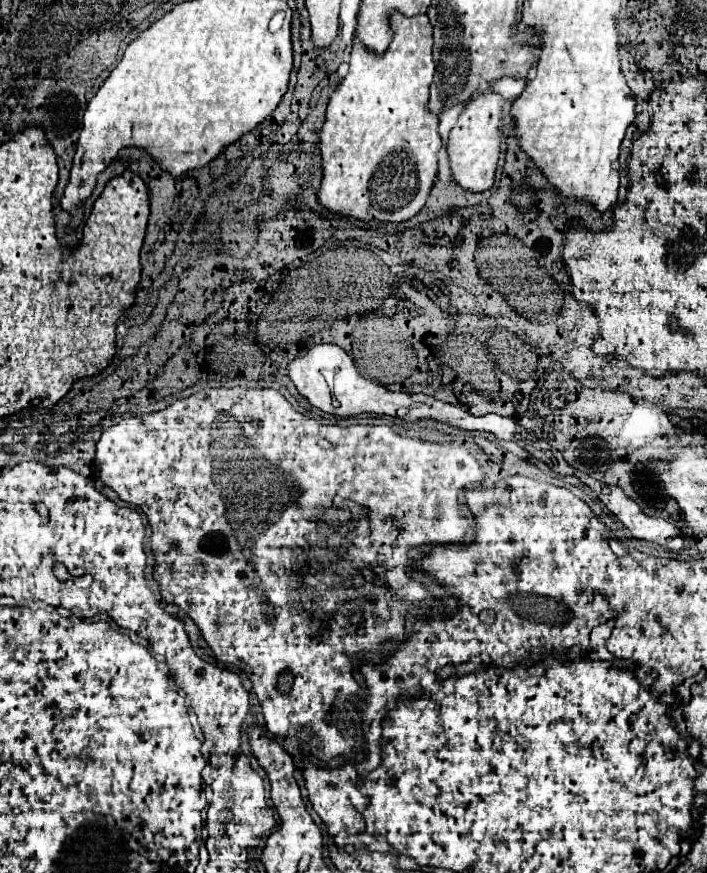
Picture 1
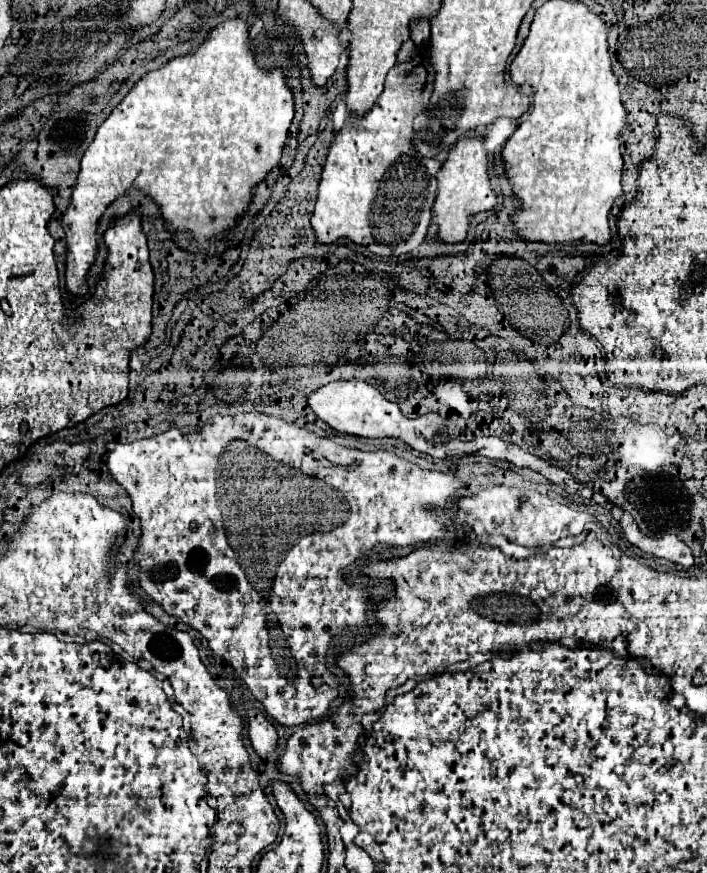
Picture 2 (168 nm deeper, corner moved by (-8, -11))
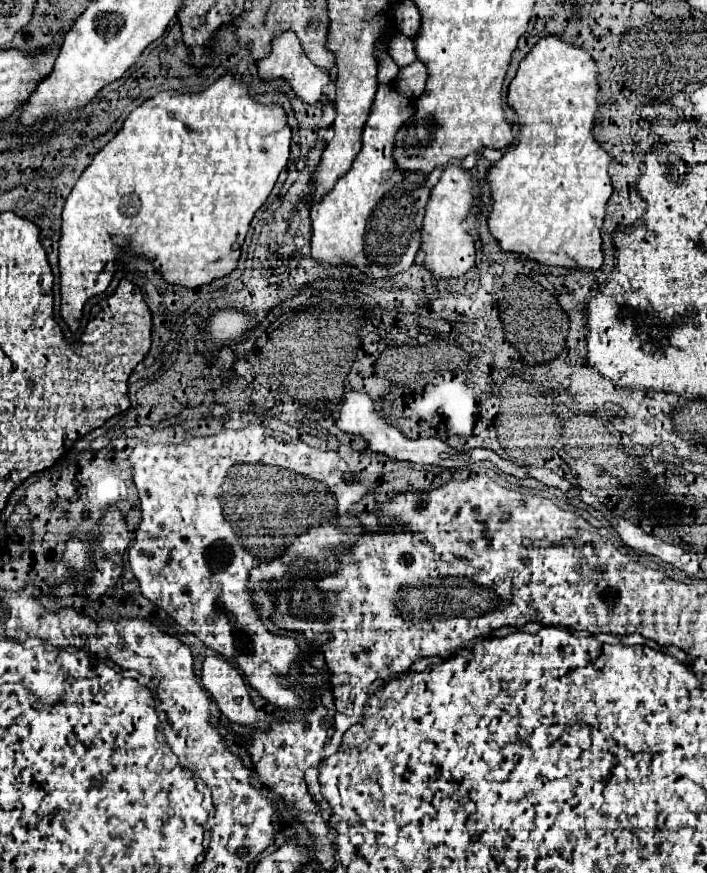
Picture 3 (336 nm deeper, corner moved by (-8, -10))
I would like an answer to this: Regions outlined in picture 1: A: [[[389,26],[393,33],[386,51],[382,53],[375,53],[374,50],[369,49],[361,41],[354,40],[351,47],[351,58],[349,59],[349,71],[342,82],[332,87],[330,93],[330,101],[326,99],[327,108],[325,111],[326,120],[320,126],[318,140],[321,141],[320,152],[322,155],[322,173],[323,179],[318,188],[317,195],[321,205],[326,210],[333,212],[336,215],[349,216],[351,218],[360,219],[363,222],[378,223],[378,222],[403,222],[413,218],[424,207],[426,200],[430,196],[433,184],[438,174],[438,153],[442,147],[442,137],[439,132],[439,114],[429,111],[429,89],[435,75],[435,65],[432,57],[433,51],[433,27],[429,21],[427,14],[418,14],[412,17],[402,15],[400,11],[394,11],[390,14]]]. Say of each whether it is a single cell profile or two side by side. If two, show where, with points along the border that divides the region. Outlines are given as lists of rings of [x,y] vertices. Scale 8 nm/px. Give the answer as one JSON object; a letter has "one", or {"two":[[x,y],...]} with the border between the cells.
{"A":"one"}

